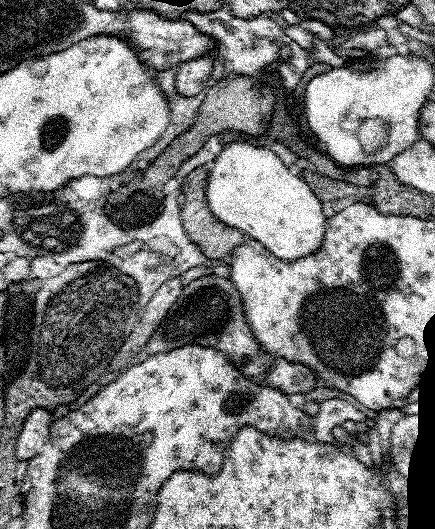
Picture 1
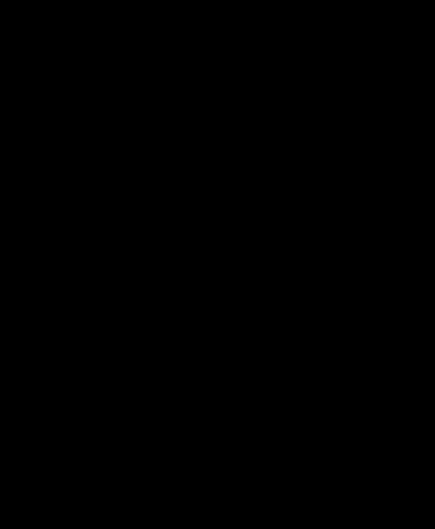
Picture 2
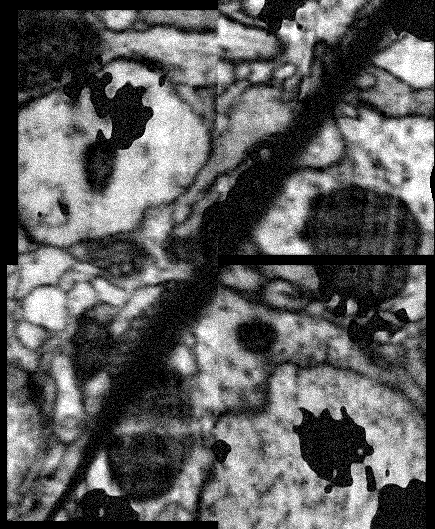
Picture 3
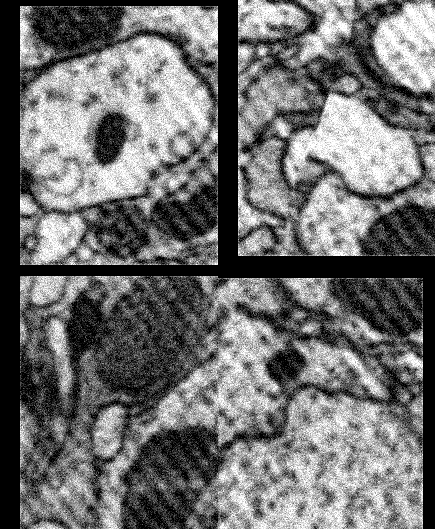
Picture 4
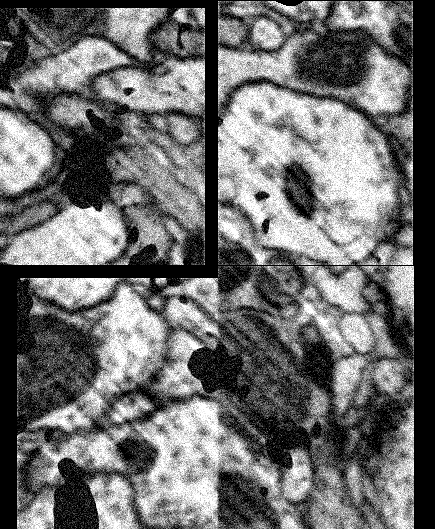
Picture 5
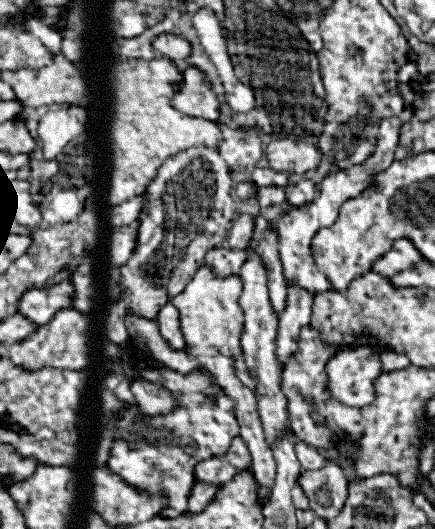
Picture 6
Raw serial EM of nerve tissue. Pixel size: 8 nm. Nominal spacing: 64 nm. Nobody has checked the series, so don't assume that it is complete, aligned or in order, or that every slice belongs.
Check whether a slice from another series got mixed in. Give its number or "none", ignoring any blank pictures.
6

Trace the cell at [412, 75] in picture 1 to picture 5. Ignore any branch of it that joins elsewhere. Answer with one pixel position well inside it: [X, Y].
[1, 142]

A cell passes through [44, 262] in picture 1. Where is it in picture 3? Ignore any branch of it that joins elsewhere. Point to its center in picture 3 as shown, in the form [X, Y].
[109, 294]

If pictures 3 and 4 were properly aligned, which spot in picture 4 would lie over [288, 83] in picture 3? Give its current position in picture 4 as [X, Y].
[304, 57]

